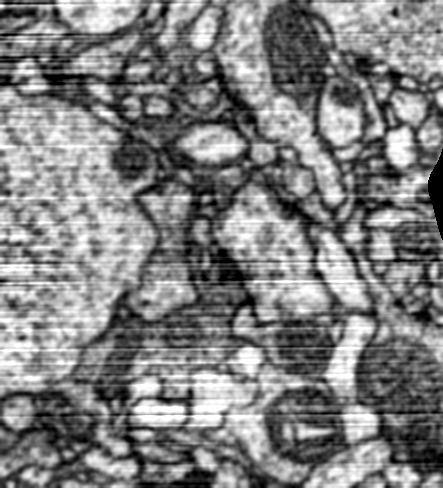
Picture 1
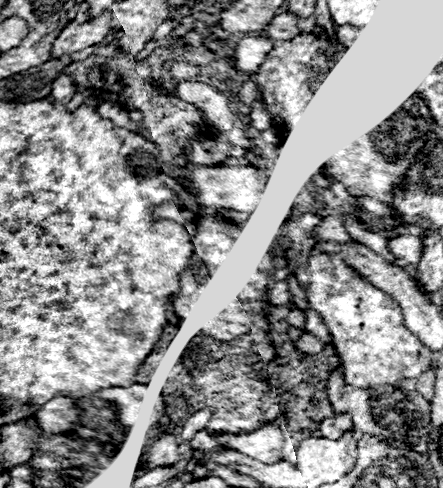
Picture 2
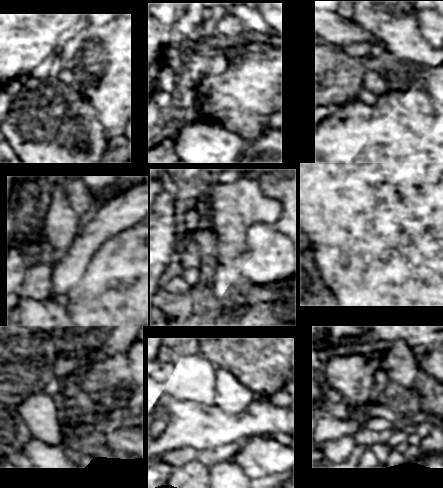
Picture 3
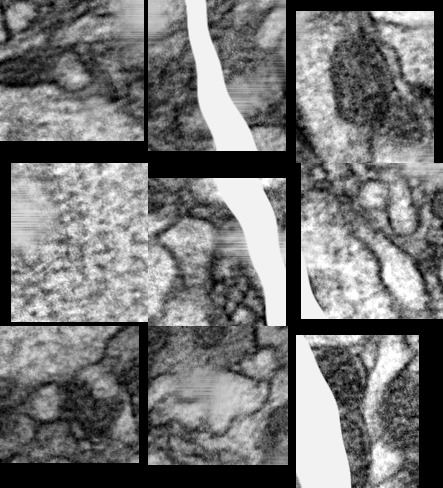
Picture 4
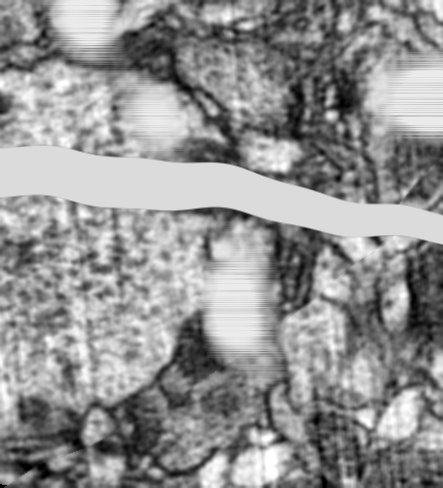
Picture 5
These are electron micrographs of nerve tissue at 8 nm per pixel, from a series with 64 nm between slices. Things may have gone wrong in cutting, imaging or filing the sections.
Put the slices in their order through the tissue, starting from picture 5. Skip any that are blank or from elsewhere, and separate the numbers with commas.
5, 3, 2, 4, 1

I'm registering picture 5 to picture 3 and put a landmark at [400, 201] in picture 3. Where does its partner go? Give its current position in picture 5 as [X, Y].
[108, 272]

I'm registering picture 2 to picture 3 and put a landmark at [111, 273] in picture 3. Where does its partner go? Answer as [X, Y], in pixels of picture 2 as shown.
[380, 323]

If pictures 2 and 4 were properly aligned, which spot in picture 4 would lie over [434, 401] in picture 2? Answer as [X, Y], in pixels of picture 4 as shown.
[372, 368]

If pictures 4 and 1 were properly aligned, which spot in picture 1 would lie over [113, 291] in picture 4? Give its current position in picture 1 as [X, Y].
[68, 278]

